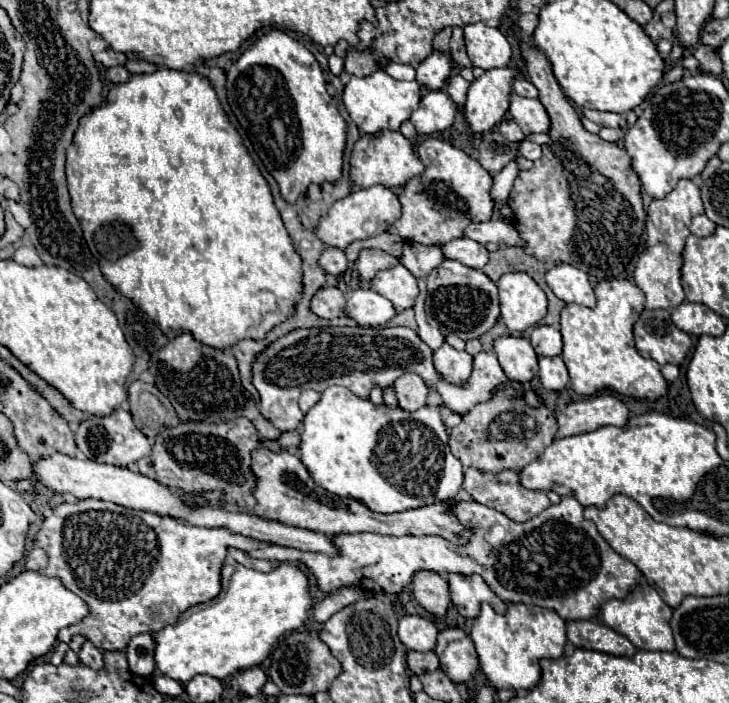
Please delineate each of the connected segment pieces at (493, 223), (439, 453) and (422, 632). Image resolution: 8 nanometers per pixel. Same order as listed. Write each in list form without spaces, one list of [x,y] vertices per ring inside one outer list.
[[[492,218],[492,220],[482,222],[482,224],[470,224],[466,230],[466,236],[480,242],[480,244],[504,242],[508,246],[524,246],[524,240],[520,238],[518,230],[502,218]]]
[[[330,386],[308,410],[300,434],[300,460],[316,486],[340,498],[354,498],[378,514],[394,514],[444,502],[454,498],[462,488],[462,464],[448,450],[448,430],[440,420],[440,406],[424,406],[424,410],[408,414],[400,408],[386,408],[384,404],[374,406],[370,400],[360,402],[360,398],[344,386]]]
[[[404,616],[398,622],[398,638],[408,650],[430,652],[436,646],[438,630],[422,616]]]

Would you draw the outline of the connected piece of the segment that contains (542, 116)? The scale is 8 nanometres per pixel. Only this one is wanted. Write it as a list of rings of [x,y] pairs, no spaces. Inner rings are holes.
[[[510,94],[508,114],[524,130],[524,134],[548,132],[548,126],[550,126],[548,114],[538,98],[524,98],[518,94]]]

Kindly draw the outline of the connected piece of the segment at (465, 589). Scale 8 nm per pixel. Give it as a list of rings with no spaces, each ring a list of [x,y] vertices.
[[[448,574],[448,586],[450,586],[452,604],[460,616],[476,618],[480,614],[482,602],[488,602],[490,606],[498,606],[496,612],[506,614],[508,604],[502,602],[478,574],[474,574],[474,576]]]

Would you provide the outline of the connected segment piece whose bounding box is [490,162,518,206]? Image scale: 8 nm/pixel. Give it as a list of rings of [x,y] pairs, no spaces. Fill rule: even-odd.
[[[512,162],[512,166],[508,164],[502,172],[498,172],[498,174],[494,176],[494,184],[492,184],[492,188],[490,188],[490,198],[492,198],[498,206],[502,206],[504,200],[510,196],[510,190],[512,190],[512,184],[514,184],[516,174],[518,174],[518,168],[514,168],[514,162]]]

